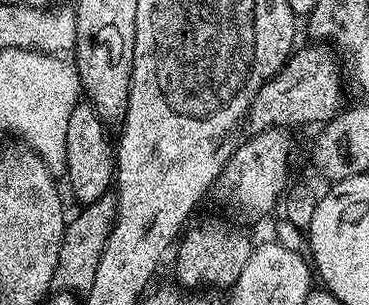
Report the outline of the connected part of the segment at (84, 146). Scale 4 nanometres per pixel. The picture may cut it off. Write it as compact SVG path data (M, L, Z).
M78 101L71 112L71 120L67 120L67 136L65 137L65 157L63 174L69 177L69 186L78 198L78 203L88 204L99 200L110 193L115 182L115 142L107 131L106 123L101 121L97 109L88 101Z

